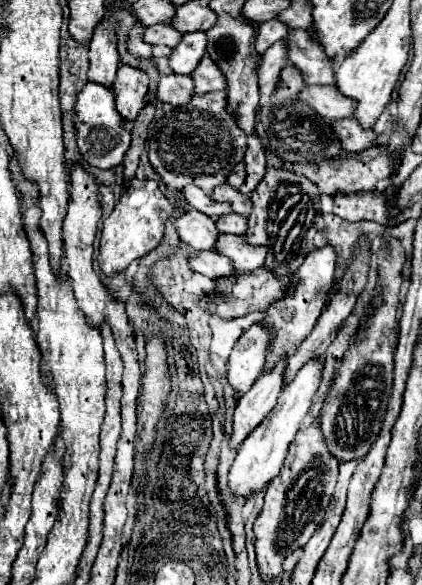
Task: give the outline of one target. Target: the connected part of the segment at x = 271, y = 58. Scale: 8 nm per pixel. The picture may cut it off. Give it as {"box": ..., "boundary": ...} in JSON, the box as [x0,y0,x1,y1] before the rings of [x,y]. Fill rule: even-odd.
{"box":[258,40,286,98],"boundary":[[[280,40],[276,42],[274,46],[270,46],[262,58],[260,58],[260,64],[258,64],[258,88],[260,88],[260,96],[268,98],[278,80],[280,80],[280,70],[282,66],[286,64],[286,42]]]}

